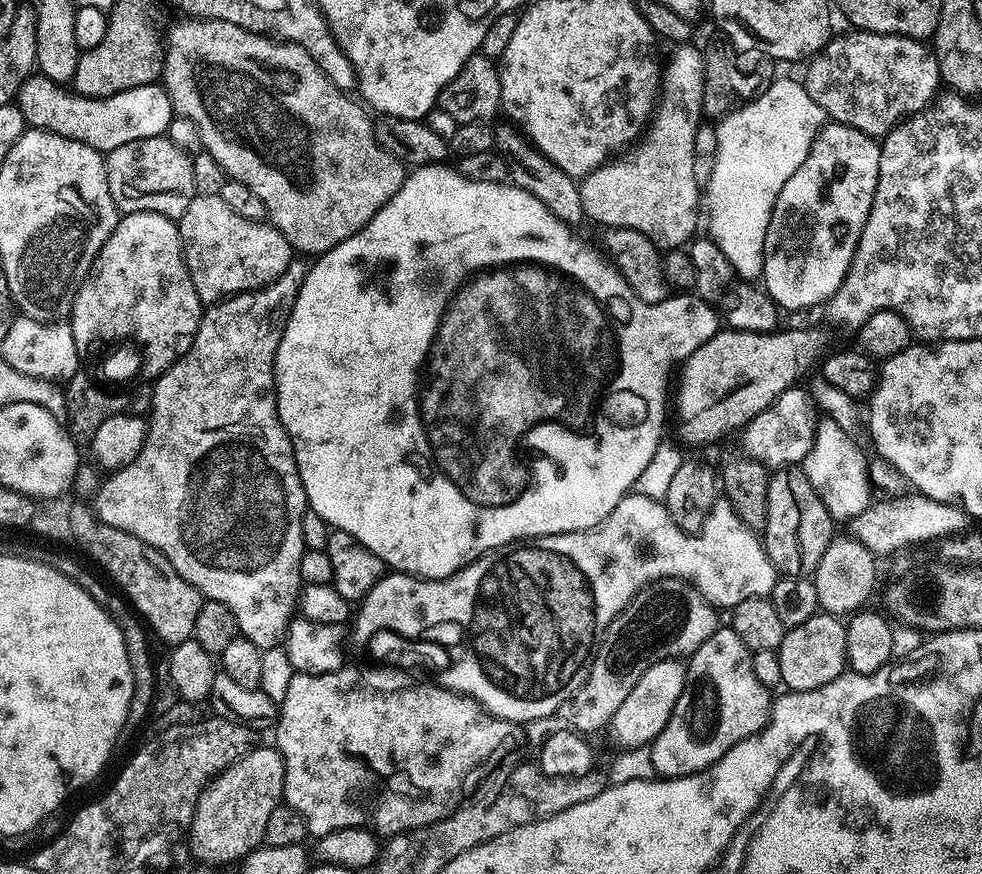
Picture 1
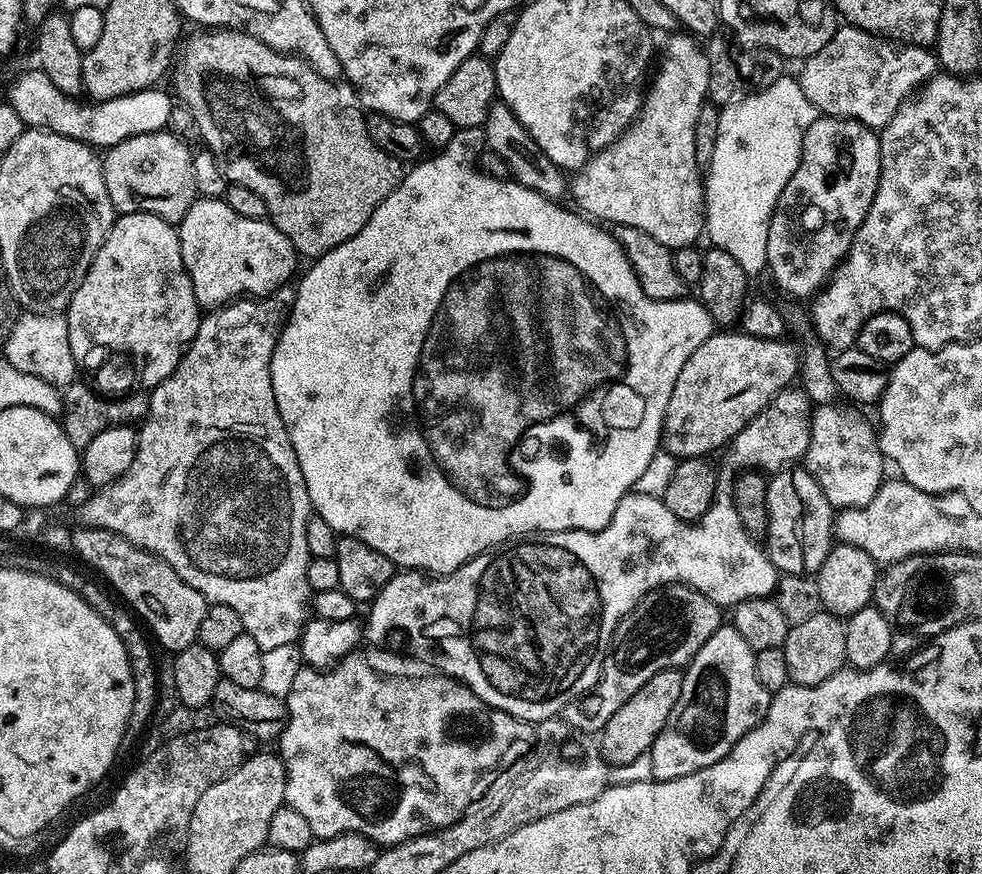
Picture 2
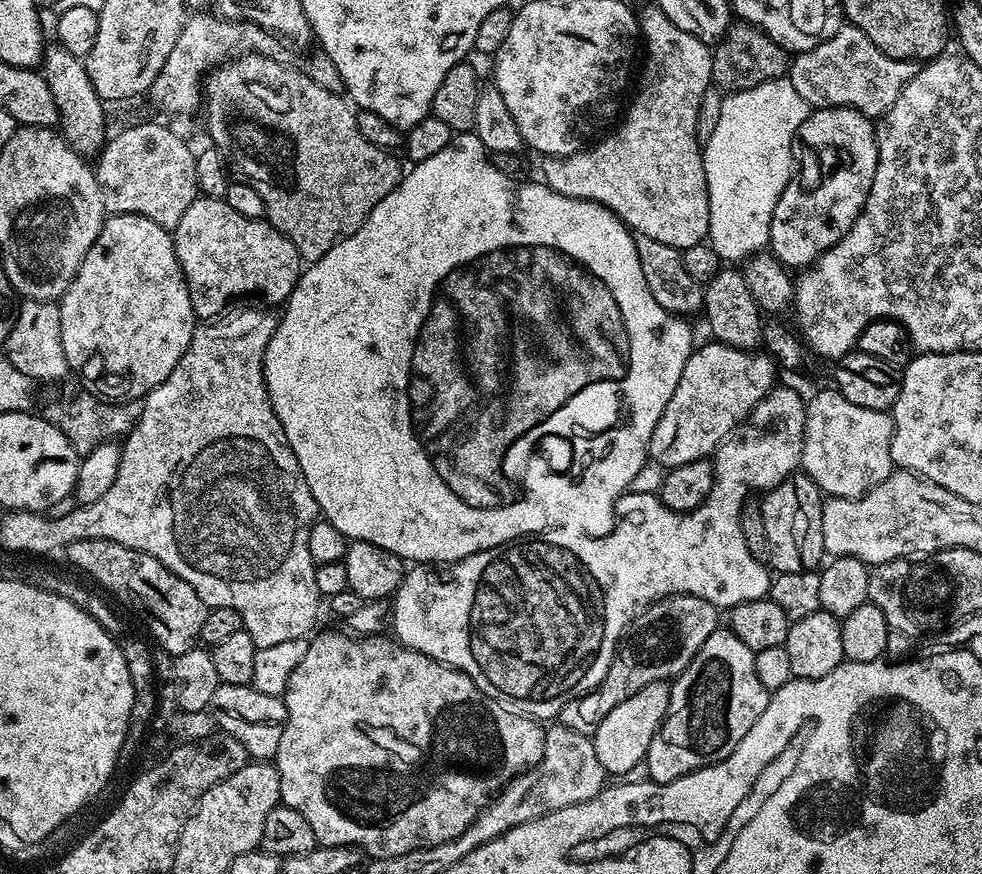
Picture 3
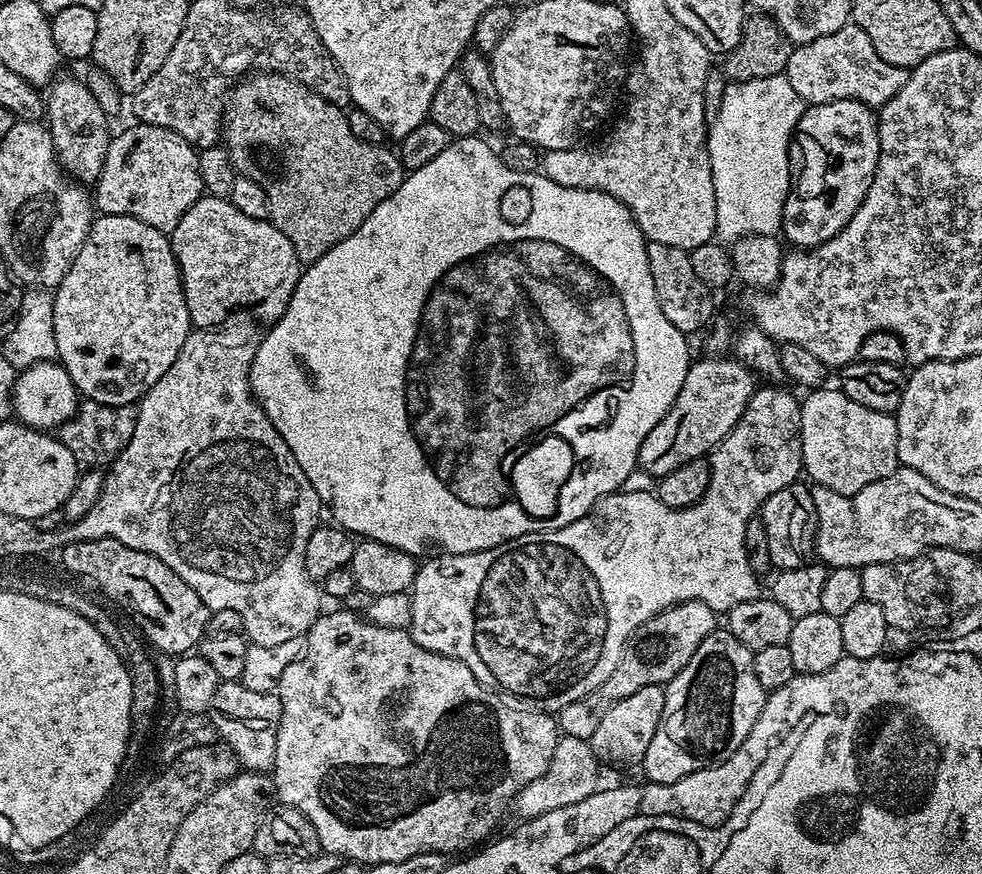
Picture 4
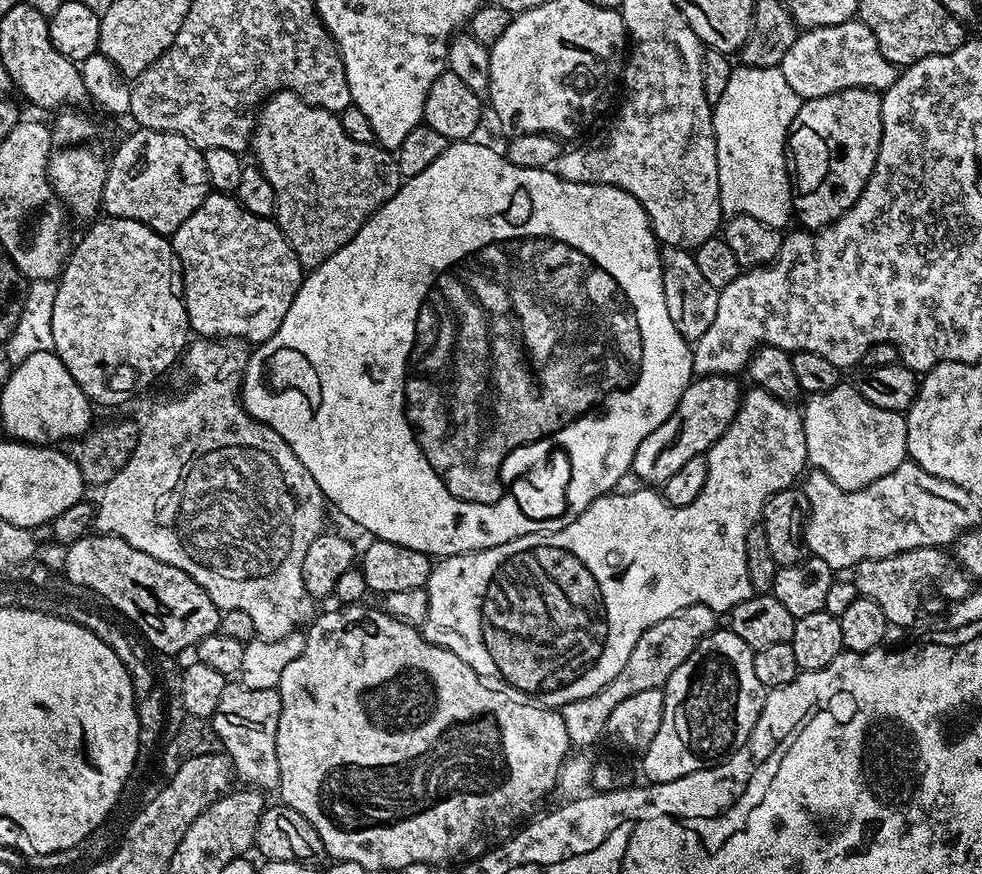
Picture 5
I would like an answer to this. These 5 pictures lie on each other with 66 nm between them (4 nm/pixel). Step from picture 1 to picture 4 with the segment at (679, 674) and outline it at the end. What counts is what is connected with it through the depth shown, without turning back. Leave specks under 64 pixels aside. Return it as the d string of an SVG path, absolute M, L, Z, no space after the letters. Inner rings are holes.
M661 685L642 686L642 690L634 690L634 694L626 694L626 698L614 702L610 710L602 717L602 722L594 730L590 739L592 752L601 765L636 764L644 759L646 750L650 750L650 742L662 722L662 710L666 706L666 694Z

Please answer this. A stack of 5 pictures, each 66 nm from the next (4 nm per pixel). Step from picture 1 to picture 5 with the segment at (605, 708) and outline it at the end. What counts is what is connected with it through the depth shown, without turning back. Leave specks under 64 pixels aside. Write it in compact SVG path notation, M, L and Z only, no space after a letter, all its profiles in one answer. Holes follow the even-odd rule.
M686 606L686 610L678 610L678 614L670 614L670 618L662 618L662 622L650 626L634 642L634 650L630 650L630 658L626 658L626 666L622 666L622 674L614 678L602 690L596 693L600 696L624 696L630 698L630 694L638 694L638 690L654 690L663 688L664 683L694 654L698 642L702 642L710 633L717 631L718 614L710 610L710 606Z

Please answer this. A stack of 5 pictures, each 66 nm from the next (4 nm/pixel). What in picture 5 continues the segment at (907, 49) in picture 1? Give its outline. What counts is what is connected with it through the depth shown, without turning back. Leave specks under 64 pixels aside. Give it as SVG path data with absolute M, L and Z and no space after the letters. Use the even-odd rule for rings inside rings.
M859 18L801 31L794 46L786 50L786 58L782 58L779 70L790 90L794 90L801 101L822 98L851 88L871 88L874 92L883 93L898 75L898 68L882 56L870 26L863 24Z

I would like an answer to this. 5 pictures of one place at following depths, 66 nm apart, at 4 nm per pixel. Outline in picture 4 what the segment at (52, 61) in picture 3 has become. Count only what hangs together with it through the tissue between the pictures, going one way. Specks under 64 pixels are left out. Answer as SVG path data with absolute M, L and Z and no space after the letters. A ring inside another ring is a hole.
M57 75L46 92L46 127L52 136L60 166L73 180L95 185L106 162L106 150L114 132L108 129L110 116L99 105L95 91L72 76Z

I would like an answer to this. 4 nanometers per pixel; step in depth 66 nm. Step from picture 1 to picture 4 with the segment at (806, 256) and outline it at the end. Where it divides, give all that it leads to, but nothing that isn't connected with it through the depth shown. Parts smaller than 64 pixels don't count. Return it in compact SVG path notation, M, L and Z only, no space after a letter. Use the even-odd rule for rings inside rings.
M857 100L813 104L805 107L794 144L800 147L800 172L798 168L780 227L793 249L807 250L834 238L862 206L880 157L880 121L873 109Z

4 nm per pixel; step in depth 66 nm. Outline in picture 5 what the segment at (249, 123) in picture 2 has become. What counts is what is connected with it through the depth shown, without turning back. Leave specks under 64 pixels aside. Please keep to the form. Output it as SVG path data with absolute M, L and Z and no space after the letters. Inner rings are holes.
M276 90L265 99L259 109L256 126L252 130L251 155L256 155L255 167L262 170L266 182L274 190L276 199L275 221L282 234L290 242L301 268L317 268L330 254L338 254L346 242L362 230L362 226L387 200L394 198L400 189L402 177L396 157L379 144L354 142L342 130L342 122L335 112L327 112L313 104L307 104L293 92Z

